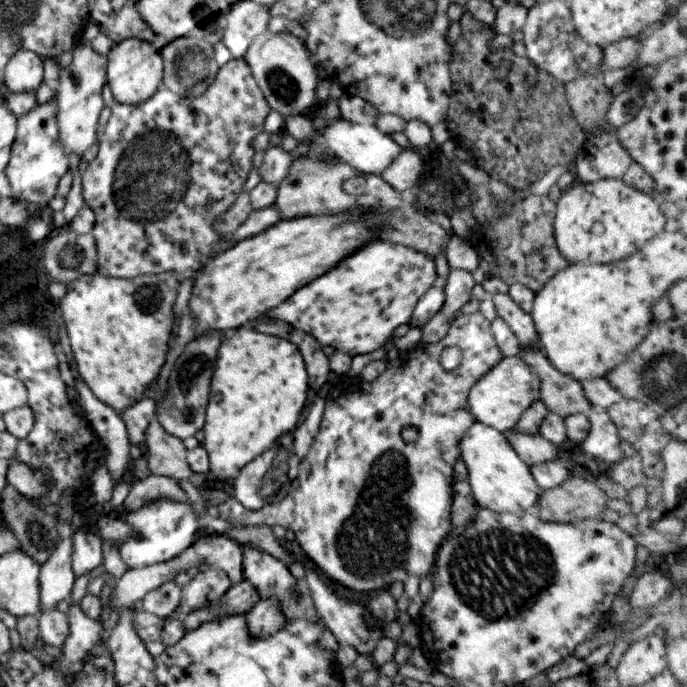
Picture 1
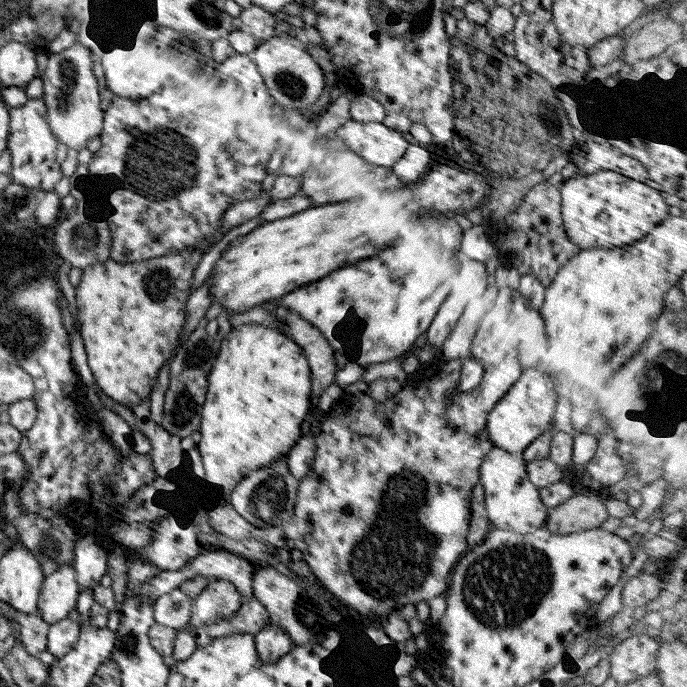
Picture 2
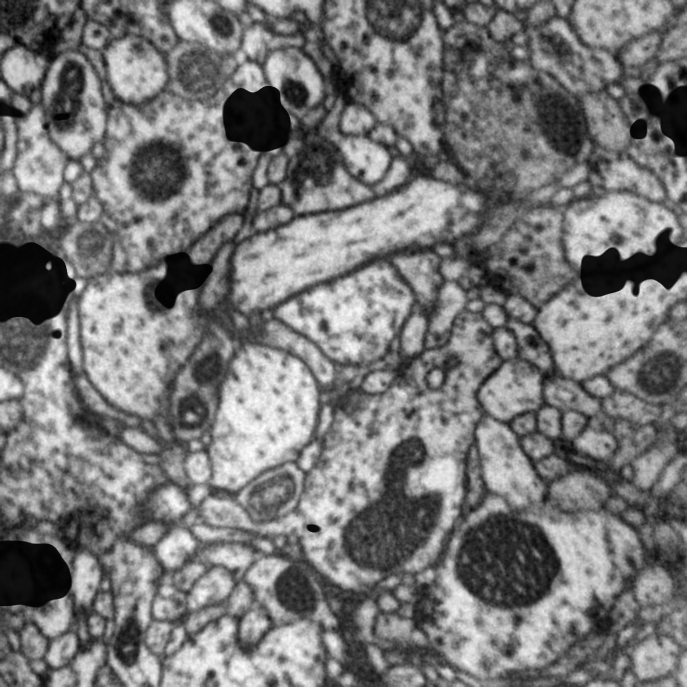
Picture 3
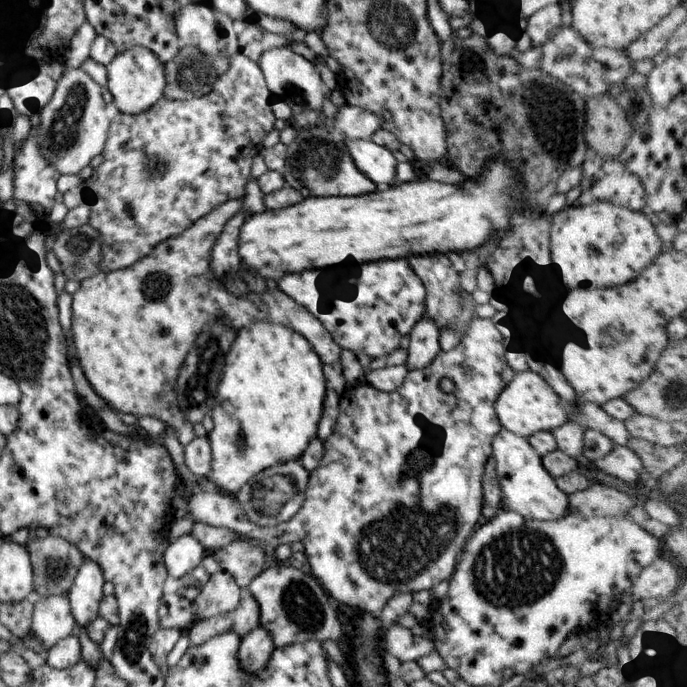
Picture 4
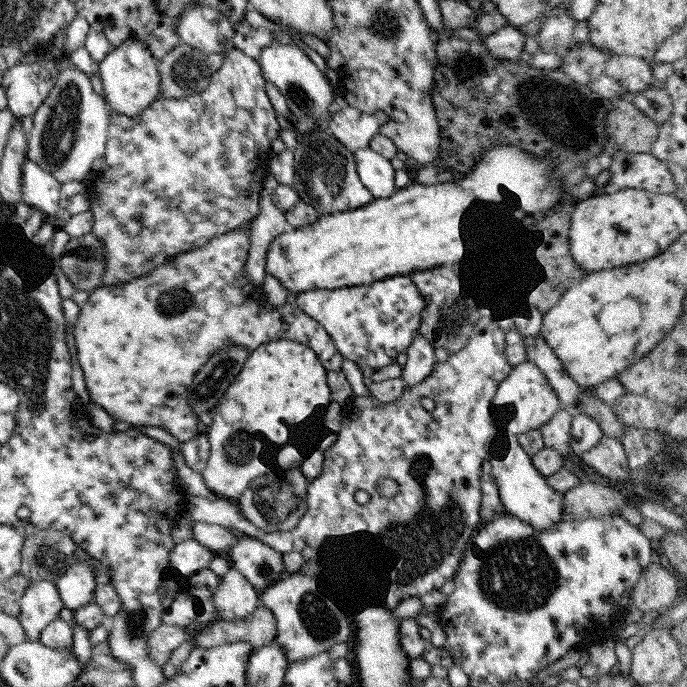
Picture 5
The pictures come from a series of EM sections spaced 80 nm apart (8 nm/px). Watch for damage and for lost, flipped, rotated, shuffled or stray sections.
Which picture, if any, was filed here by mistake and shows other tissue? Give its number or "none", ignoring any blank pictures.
none

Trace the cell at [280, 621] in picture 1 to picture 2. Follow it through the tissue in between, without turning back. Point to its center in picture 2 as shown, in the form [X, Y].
[273, 642]

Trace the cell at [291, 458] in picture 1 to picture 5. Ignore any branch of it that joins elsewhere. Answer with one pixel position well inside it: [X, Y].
[278, 502]

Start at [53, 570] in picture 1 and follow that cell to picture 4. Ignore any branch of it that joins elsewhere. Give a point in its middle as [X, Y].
[52, 620]

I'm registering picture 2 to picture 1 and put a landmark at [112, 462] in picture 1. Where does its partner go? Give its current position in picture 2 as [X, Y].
[112, 460]

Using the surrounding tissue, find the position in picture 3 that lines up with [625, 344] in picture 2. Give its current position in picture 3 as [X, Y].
[621, 345]

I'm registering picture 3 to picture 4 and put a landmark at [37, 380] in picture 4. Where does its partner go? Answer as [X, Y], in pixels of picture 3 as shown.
[42, 379]

